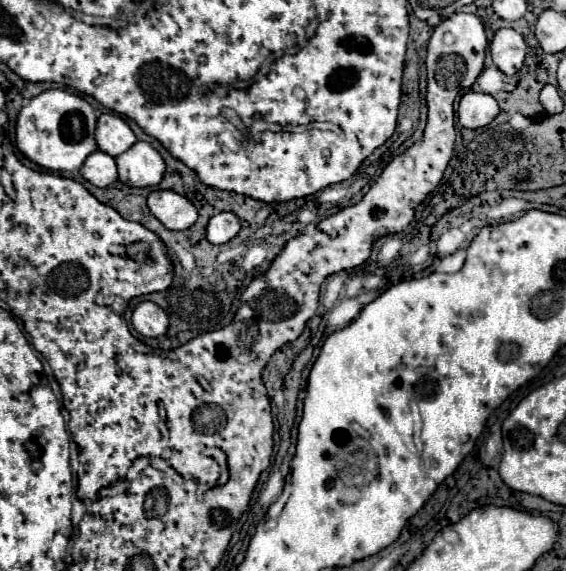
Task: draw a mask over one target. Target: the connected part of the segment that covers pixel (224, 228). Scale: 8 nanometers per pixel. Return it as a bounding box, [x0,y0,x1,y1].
[205,211,241,245]

